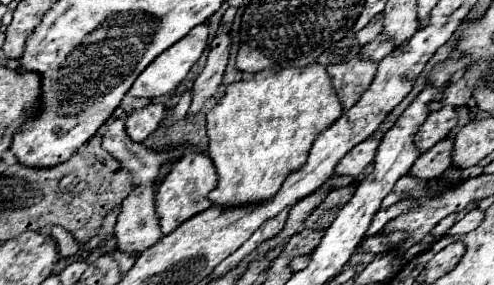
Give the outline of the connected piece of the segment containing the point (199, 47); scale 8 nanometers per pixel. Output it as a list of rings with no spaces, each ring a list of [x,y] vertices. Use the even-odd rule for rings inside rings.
[[[202,23],[202,25],[196,25],[186,37],[182,37],[182,41],[176,41],[170,49],[166,49],[166,53],[162,53],[162,57],[156,57],[140,75],[138,79],[134,81],[134,85],[130,87],[130,95],[132,97],[158,97],[158,95],[166,95],[170,93],[186,75],[188,71],[192,69],[192,65],[200,59],[202,51],[206,49],[208,45],[208,25]]]

